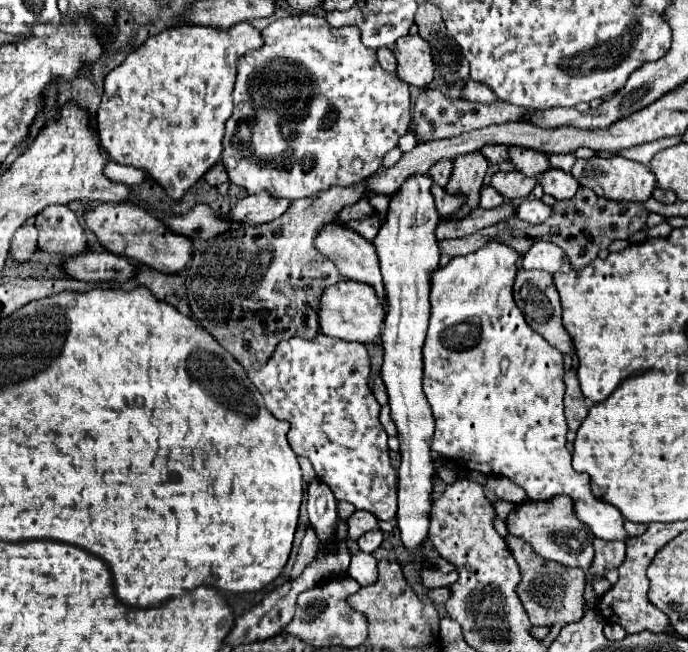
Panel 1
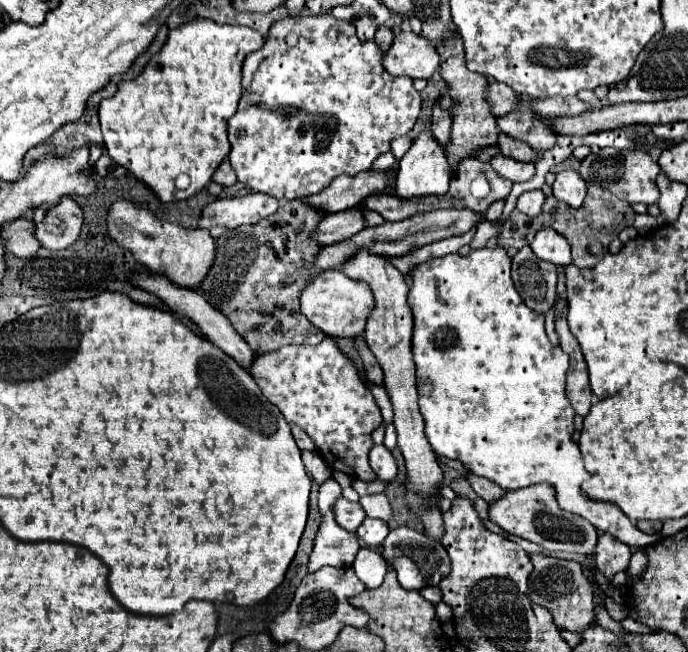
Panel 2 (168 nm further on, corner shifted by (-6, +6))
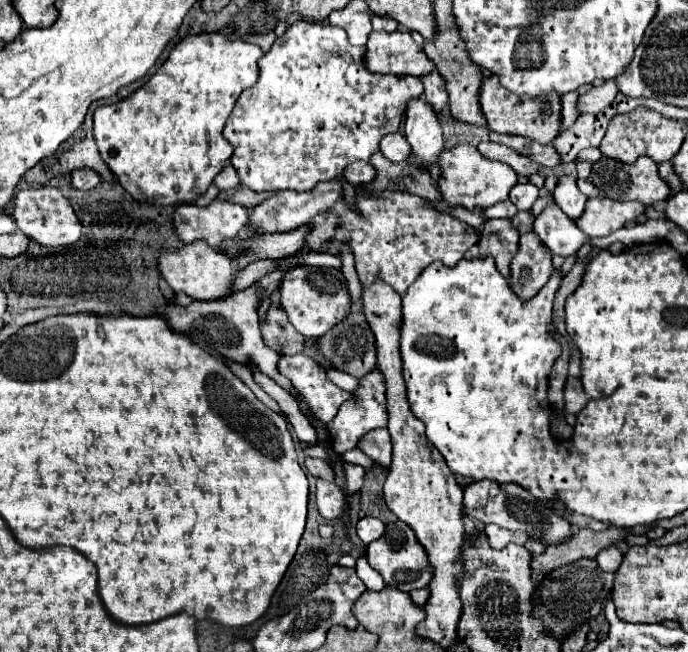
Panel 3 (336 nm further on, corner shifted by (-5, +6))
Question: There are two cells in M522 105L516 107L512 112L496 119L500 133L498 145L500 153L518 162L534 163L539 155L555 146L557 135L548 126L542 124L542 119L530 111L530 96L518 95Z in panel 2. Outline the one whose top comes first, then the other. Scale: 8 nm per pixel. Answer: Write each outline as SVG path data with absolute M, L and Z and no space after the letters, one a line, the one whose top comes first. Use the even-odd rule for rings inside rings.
M518 95L522 105L512 112L496 119L498 129L508 137L526 142L538 155L555 146L557 135L548 126L542 124L542 119L530 111L530 96Z
M502 132L498 136L498 145L503 156L518 160L518 162L534 163L539 157L538 151L532 150L526 142L514 140Z

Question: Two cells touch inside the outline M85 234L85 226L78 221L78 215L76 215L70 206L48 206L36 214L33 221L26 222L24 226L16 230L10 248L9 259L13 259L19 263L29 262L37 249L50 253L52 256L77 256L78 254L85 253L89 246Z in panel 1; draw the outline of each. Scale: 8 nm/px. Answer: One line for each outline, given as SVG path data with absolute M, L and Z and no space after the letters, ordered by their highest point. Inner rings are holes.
M52 205L35 215L33 223L38 231L38 250L64 257L85 253L88 240L85 226L68 205Z
M33 221L26 222L19 227L12 240L9 259L16 262L29 262L34 252L37 251L38 231Z

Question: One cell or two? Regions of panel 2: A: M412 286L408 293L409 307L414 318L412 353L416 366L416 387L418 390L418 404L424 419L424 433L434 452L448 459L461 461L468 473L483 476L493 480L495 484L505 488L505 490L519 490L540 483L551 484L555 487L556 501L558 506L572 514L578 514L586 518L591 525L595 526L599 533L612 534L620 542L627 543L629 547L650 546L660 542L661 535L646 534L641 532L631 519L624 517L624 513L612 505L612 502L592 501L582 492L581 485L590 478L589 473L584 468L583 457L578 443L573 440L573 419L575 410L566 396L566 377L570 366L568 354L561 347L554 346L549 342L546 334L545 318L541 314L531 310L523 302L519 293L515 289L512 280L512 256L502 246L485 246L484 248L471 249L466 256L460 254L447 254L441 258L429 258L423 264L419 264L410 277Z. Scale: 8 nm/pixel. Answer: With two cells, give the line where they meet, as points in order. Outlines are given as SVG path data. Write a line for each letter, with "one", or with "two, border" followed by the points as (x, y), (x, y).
A: one

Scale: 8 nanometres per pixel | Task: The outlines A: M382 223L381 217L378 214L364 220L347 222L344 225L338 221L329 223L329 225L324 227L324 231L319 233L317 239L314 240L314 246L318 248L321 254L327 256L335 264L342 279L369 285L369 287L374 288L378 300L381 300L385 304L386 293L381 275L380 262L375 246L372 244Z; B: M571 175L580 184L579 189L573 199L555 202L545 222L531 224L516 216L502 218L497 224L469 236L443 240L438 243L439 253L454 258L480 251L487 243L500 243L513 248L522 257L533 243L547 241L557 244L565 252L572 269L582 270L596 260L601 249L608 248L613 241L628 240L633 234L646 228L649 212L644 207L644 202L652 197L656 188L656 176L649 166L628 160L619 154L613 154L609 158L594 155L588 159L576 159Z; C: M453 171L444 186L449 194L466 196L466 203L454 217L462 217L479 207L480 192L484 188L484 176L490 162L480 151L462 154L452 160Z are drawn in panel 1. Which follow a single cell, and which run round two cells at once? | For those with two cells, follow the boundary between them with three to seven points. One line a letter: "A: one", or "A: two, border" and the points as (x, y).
A: two, border (344, 225), (358, 234), (371, 242)
B: two, border (580, 187), (588, 187), (598, 195), (617, 202), (643, 203)
C: one

